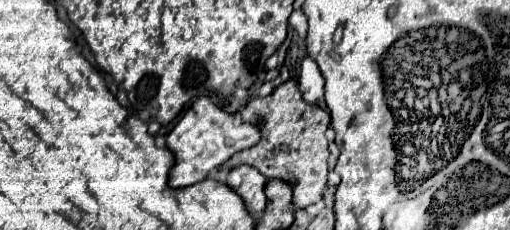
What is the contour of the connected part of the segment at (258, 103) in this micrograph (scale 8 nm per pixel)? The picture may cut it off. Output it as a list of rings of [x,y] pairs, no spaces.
[[[289,79],[285,81],[283,85],[275,87],[271,95],[267,97],[253,97],[245,103],[245,109],[241,111],[241,117],[243,121],[251,121],[255,123],[257,119],[257,125],[261,127],[261,141],[255,145],[255,147],[249,147],[249,149],[243,149],[241,153],[233,155],[229,161],[227,161],[227,167],[237,167],[241,163],[245,165],[253,165],[255,169],[259,169],[267,179],[283,179],[287,181],[289,185],[293,185],[293,207],[297,209],[305,209],[307,205],[313,205],[317,201],[323,199],[323,191],[327,189],[327,161],[329,161],[329,141],[325,137],[327,129],[329,129],[329,123],[331,123],[331,117],[317,105],[311,105],[303,99],[301,91],[299,91],[299,85],[295,79]]]

